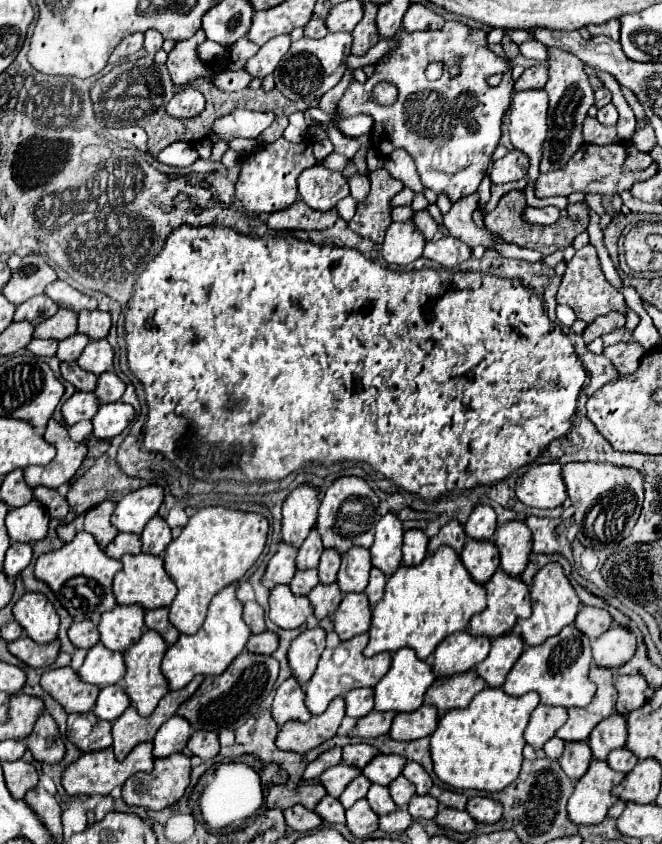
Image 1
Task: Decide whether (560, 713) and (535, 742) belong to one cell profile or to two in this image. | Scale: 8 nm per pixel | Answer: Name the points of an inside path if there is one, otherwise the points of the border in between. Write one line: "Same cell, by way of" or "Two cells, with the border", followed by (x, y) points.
Same cell, by way of (542, 726)

